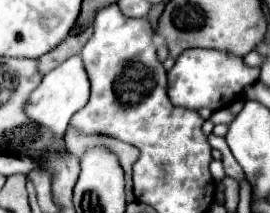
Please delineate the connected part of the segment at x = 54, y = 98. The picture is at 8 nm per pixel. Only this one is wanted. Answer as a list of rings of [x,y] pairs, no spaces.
[[[72,56],[44,76],[42,84],[32,92],[32,96],[26,104],[26,114],[34,122],[46,122],[50,132],[54,132],[56,136],[64,136],[72,114],[76,114],[80,108],[84,108],[88,98],[90,98],[90,82],[88,82],[88,74],[84,70],[82,58]]]

